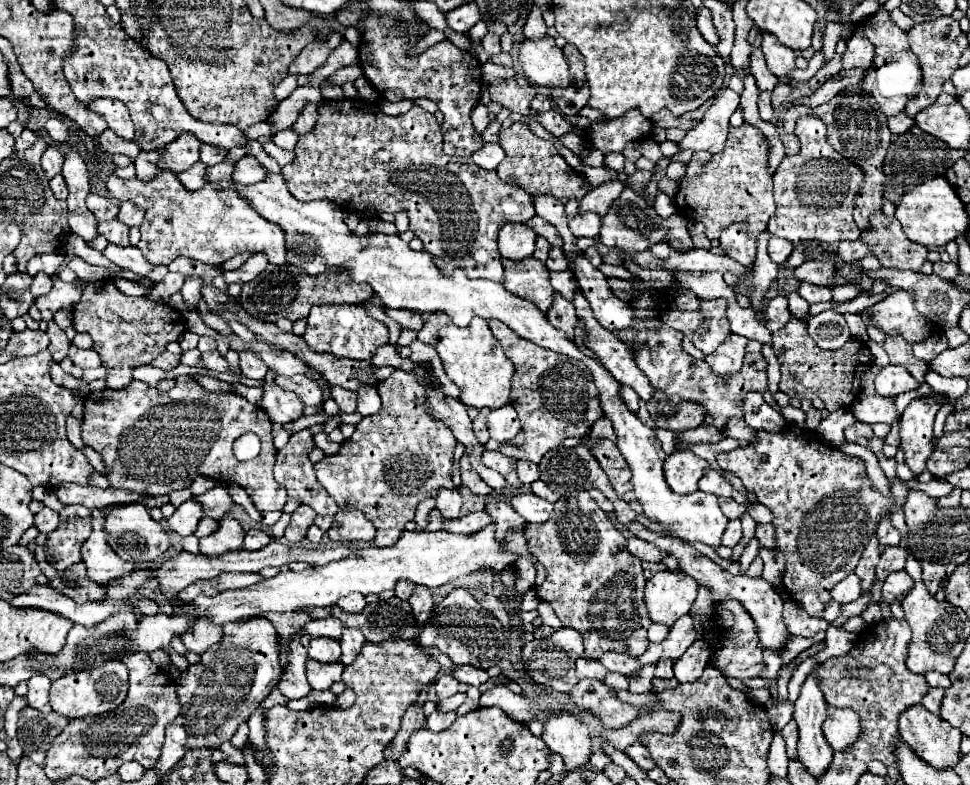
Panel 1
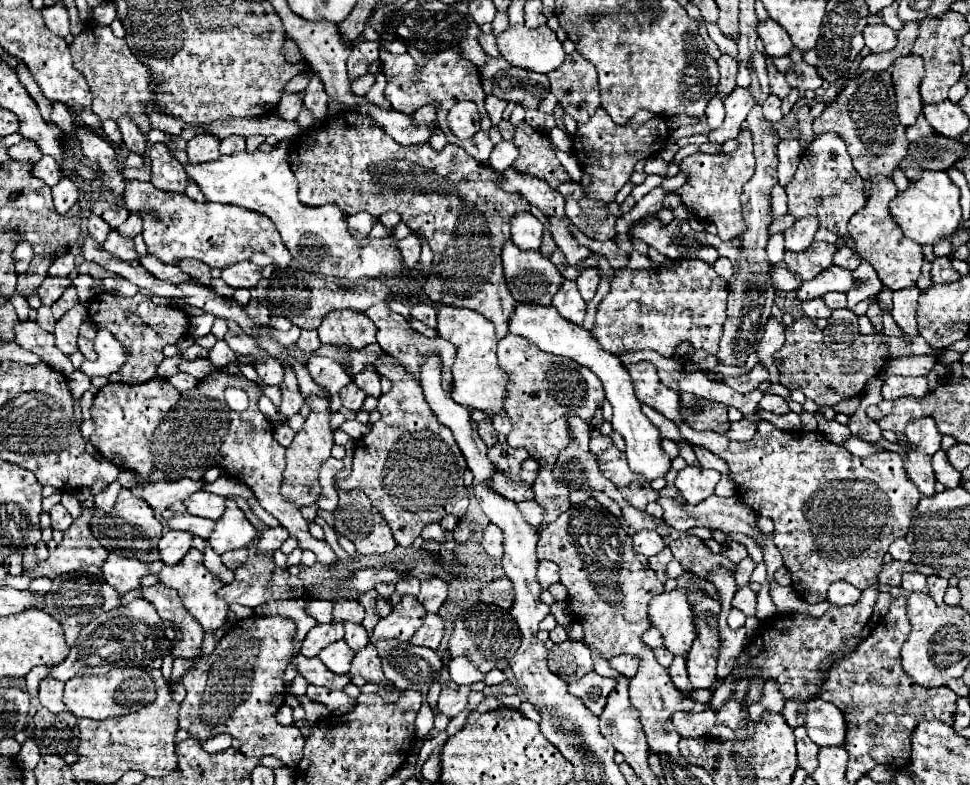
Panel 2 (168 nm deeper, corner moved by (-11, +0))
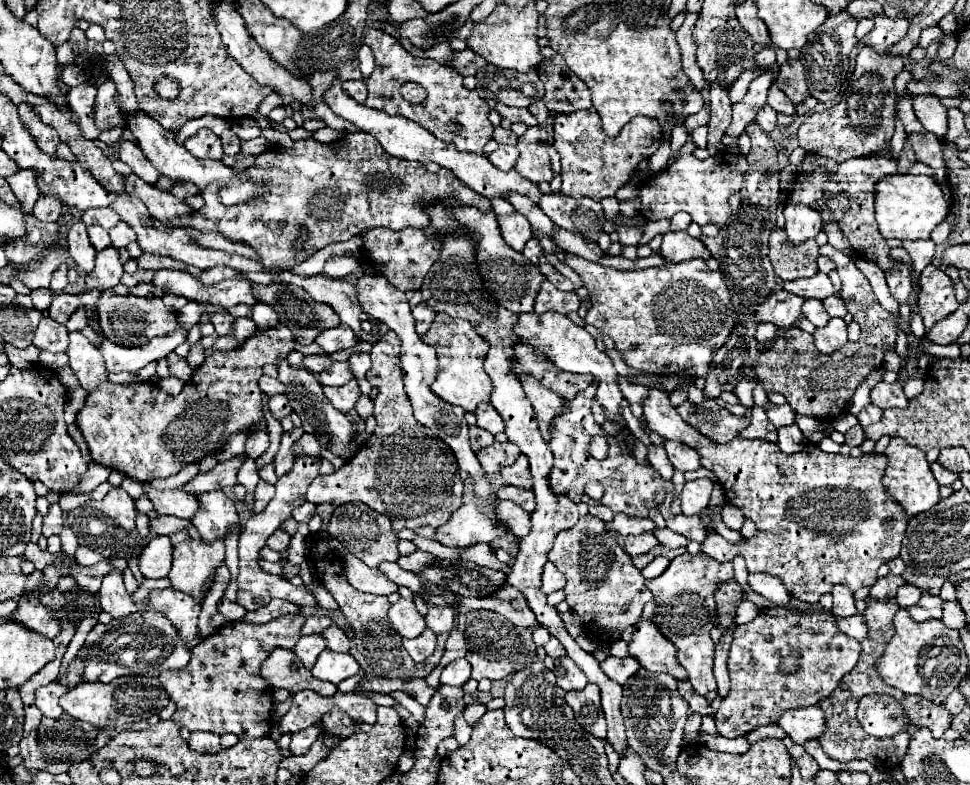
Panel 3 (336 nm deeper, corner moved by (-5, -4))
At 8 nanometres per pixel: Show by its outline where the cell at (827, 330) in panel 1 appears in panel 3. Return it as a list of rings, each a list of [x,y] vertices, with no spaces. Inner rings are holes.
[[[831,318],[825,326],[815,330],[813,338],[819,352],[831,354],[847,342],[847,324],[843,318]]]

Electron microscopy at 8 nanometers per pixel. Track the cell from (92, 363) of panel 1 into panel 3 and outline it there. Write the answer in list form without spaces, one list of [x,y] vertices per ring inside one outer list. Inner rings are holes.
[[[81,332],[69,334],[67,356],[69,356],[69,366],[77,374],[83,390],[91,392],[103,380],[107,380],[107,370],[105,370],[105,362],[101,358],[101,352]]]

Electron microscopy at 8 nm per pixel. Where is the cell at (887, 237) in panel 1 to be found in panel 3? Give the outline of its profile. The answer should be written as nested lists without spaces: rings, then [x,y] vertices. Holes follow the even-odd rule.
[[[891,144],[885,146],[885,152],[873,154],[873,156],[861,156],[861,158],[851,158],[845,162],[835,162],[829,158],[823,158],[819,154],[807,152],[807,156],[803,158],[803,162],[797,166],[799,172],[803,174],[811,174],[817,168],[821,168],[829,178],[827,186],[823,188],[823,192],[827,196],[837,196],[837,194],[845,194],[849,198],[849,210],[845,212],[843,218],[839,218],[839,228],[841,232],[849,238],[851,246],[855,248],[857,254],[865,256],[867,260],[875,262],[881,270],[887,272],[887,268],[891,268],[891,264],[895,264],[895,260],[889,256],[889,246],[885,242],[883,236],[879,236],[877,224],[875,224],[875,208],[873,208],[873,200],[875,200],[875,184],[877,180],[881,180],[887,174],[895,174],[897,172],[897,162],[891,156]]]

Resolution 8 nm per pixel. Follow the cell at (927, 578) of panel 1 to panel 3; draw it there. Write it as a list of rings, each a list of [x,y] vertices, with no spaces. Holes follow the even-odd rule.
[[[923,594],[919,604],[909,606],[907,612],[909,612],[911,620],[915,620],[915,622],[925,622],[925,620],[931,620],[931,618],[941,620],[943,618],[943,602],[941,602],[939,596]]]

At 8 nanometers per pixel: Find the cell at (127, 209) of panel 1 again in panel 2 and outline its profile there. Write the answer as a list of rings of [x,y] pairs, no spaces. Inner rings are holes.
[[[129,214],[129,218],[117,228],[123,236],[127,236],[127,238],[135,238],[137,234],[141,234],[141,230],[143,230],[143,224],[141,224],[141,216],[137,216],[137,214]]]

